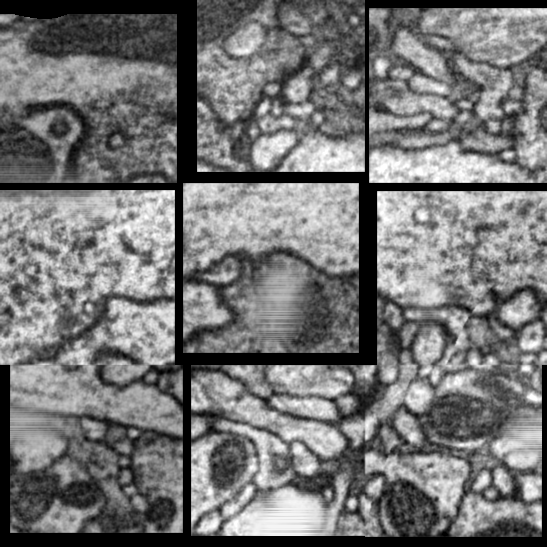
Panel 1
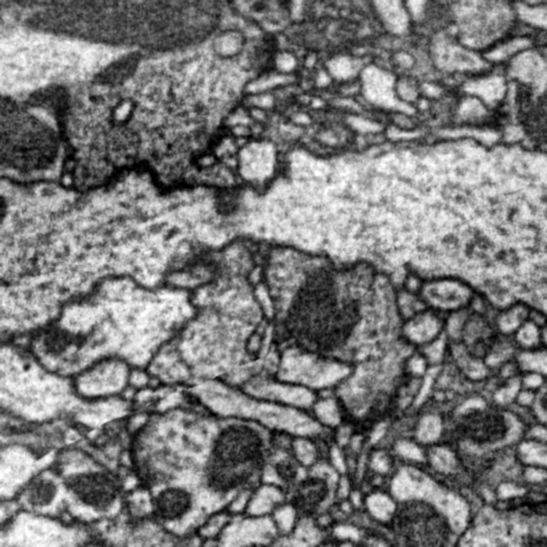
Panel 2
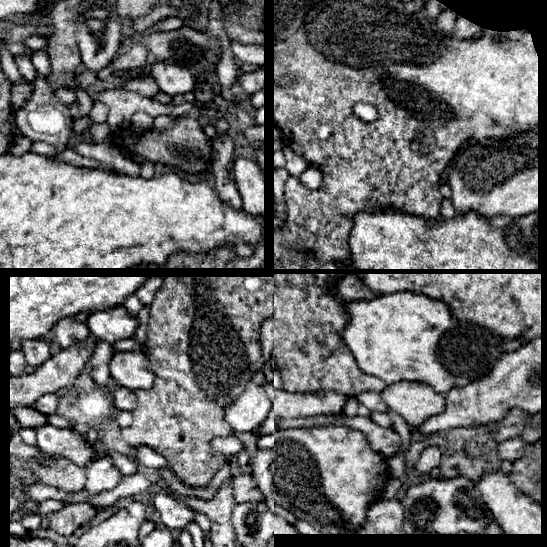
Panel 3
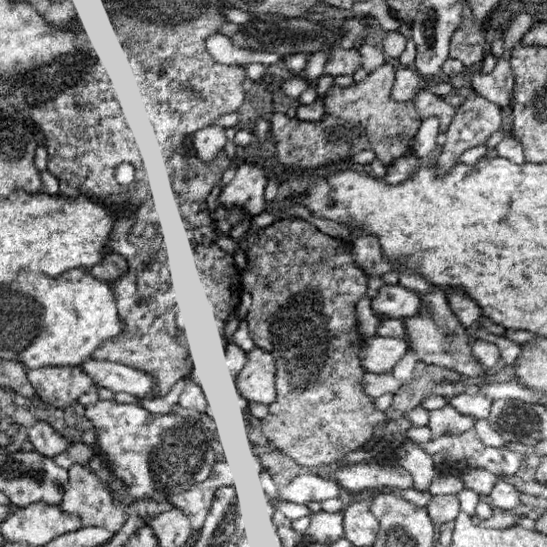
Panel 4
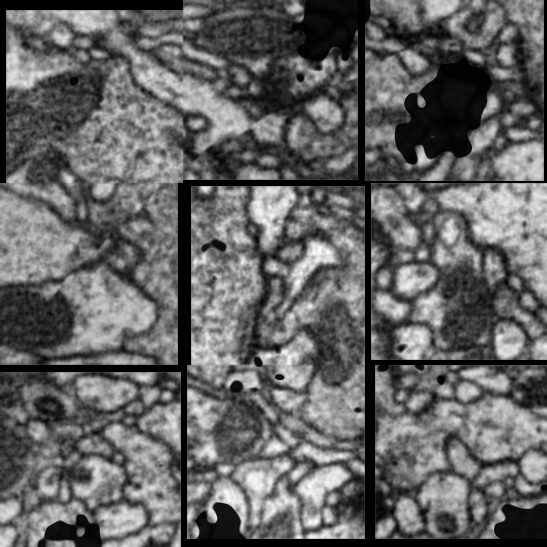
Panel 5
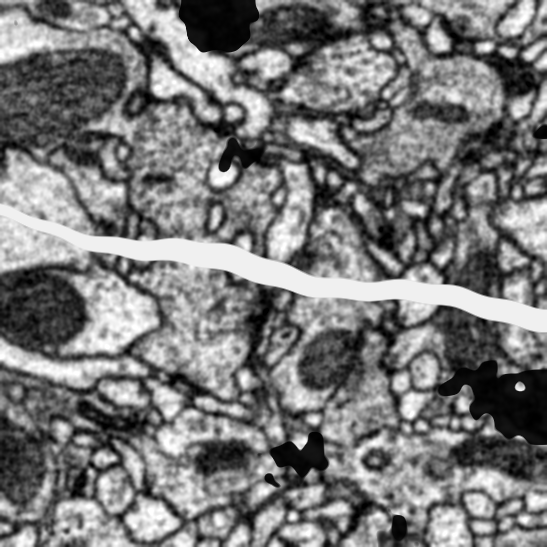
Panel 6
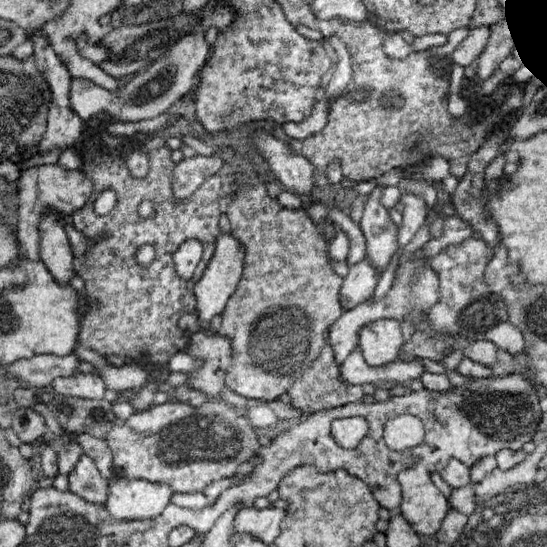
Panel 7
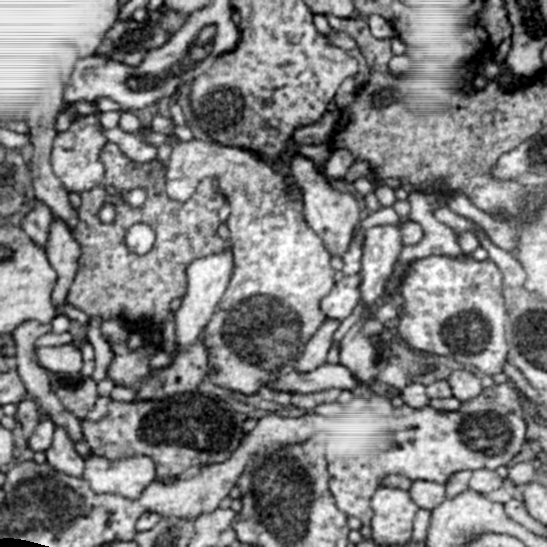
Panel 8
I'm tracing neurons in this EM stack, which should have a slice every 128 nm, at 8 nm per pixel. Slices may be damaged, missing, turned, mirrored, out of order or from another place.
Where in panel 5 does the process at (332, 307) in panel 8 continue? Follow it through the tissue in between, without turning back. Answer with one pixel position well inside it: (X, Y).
(411, 280)

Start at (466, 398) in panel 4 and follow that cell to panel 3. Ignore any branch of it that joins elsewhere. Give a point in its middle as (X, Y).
(27, 417)

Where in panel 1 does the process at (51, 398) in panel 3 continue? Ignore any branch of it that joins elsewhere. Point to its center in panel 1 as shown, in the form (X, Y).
(474, 357)

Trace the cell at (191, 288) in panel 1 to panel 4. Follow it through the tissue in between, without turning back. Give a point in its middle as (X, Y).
(46, 322)

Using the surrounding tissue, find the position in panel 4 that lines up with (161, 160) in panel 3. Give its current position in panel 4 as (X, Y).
(353, 147)

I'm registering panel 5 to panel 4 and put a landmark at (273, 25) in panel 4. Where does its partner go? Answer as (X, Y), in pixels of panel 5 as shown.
(259, 27)

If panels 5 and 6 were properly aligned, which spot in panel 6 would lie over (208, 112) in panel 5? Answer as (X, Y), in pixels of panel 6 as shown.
(258, 101)

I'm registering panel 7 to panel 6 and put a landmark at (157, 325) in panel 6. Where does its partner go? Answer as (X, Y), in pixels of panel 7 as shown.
(109, 321)

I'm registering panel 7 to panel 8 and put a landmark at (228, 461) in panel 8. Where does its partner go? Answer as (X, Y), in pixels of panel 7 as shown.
(255, 467)

